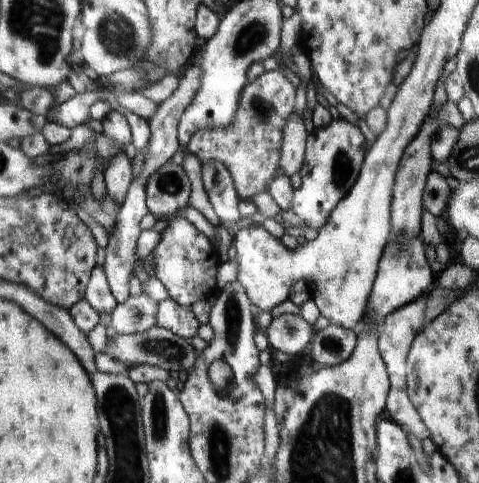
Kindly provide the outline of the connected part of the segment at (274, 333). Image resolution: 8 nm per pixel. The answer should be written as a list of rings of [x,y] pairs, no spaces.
[[[281,315],[273,317],[273,323],[265,331],[269,339],[271,353],[287,353],[297,357],[301,351],[307,351],[307,345],[315,339],[315,329],[305,317],[299,315]]]

